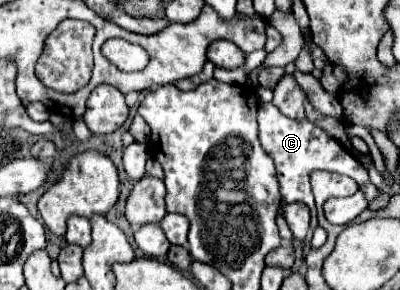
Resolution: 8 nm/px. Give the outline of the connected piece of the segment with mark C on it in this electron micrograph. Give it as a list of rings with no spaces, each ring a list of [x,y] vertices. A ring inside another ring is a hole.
[[[262,104],[258,110],[258,126],[260,126],[258,128],[260,144],[276,164],[280,194],[284,202],[304,202],[310,209],[312,220],[310,220],[308,234],[303,240],[304,244],[310,245],[314,228],[316,228],[316,208],[314,208],[314,196],[310,192],[310,172],[314,168],[324,168],[324,170],[340,172],[354,178],[358,186],[364,190],[364,194],[368,196],[368,200],[376,200],[380,196],[380,190],[370,182],[368,172],[362,168],[362,164],[354,156],[350,156],[348,150],[338,146],[338,142],[326,130],[312,124],[308,118],[304,118],[302,122],[290,120],[288,116],[282,116],[282,112],[278,112],[274,104]]]

